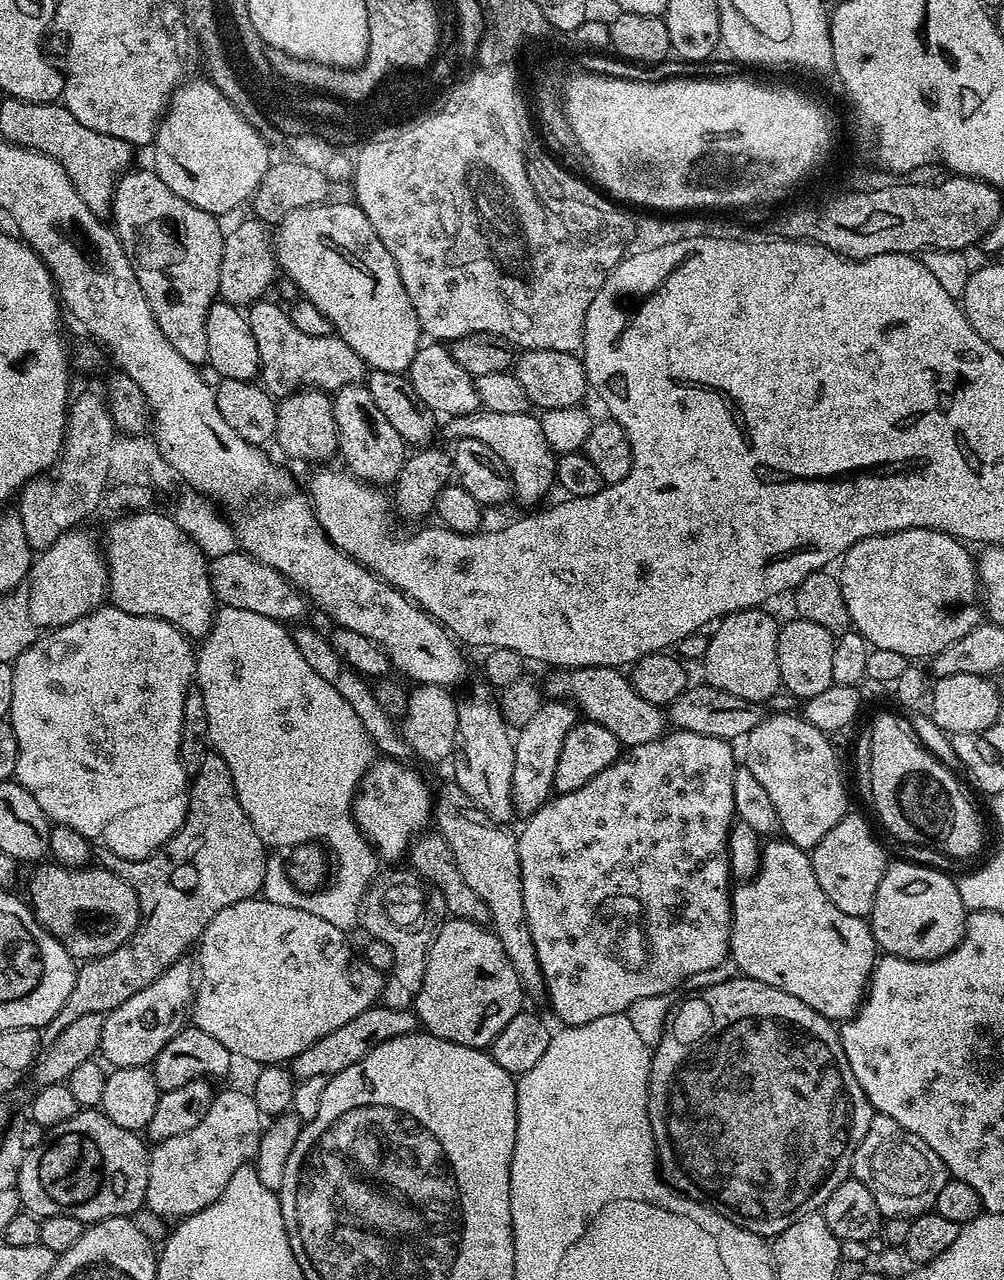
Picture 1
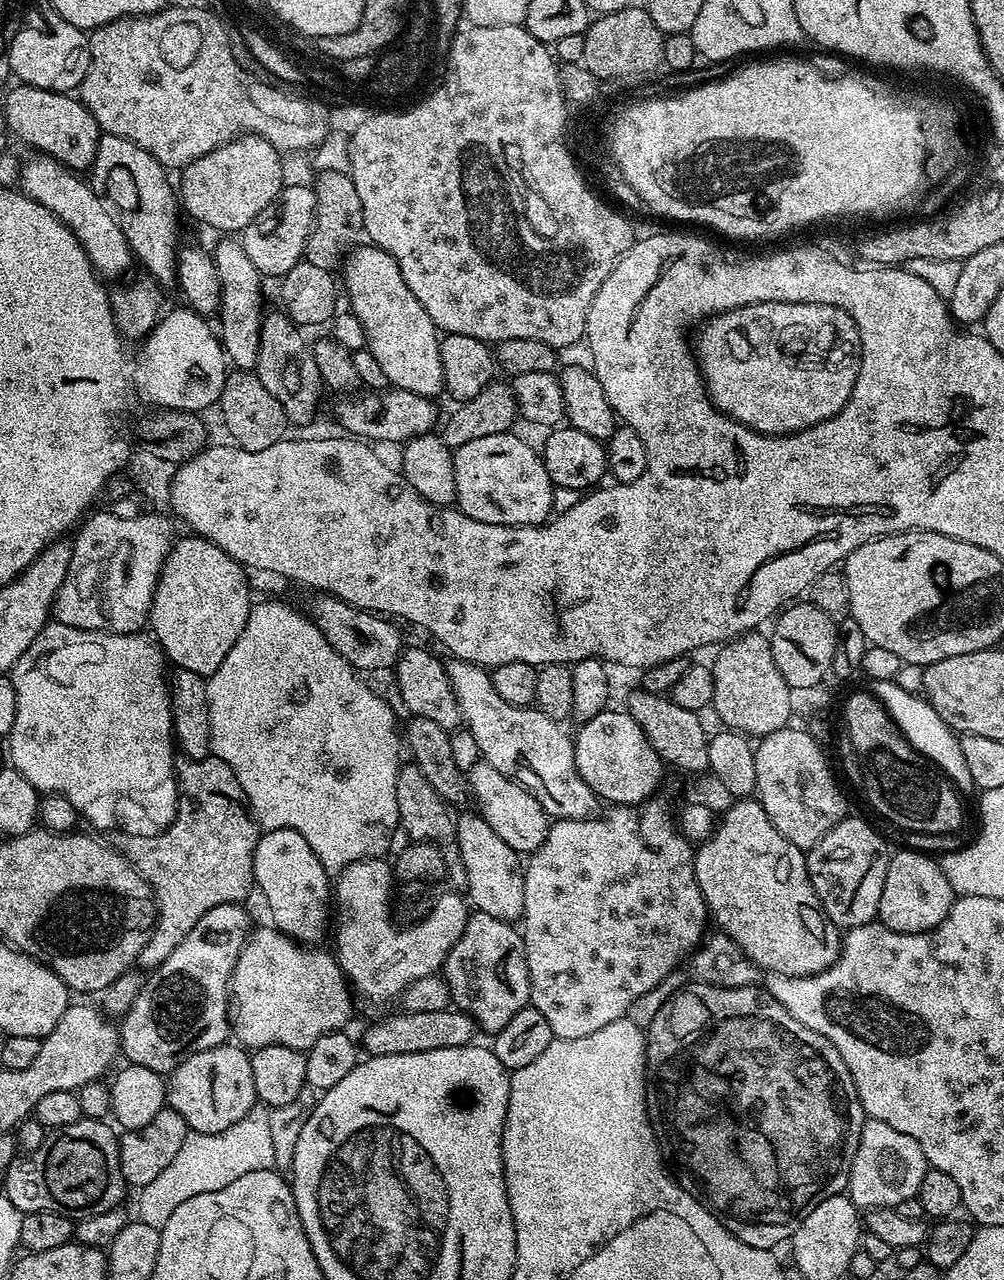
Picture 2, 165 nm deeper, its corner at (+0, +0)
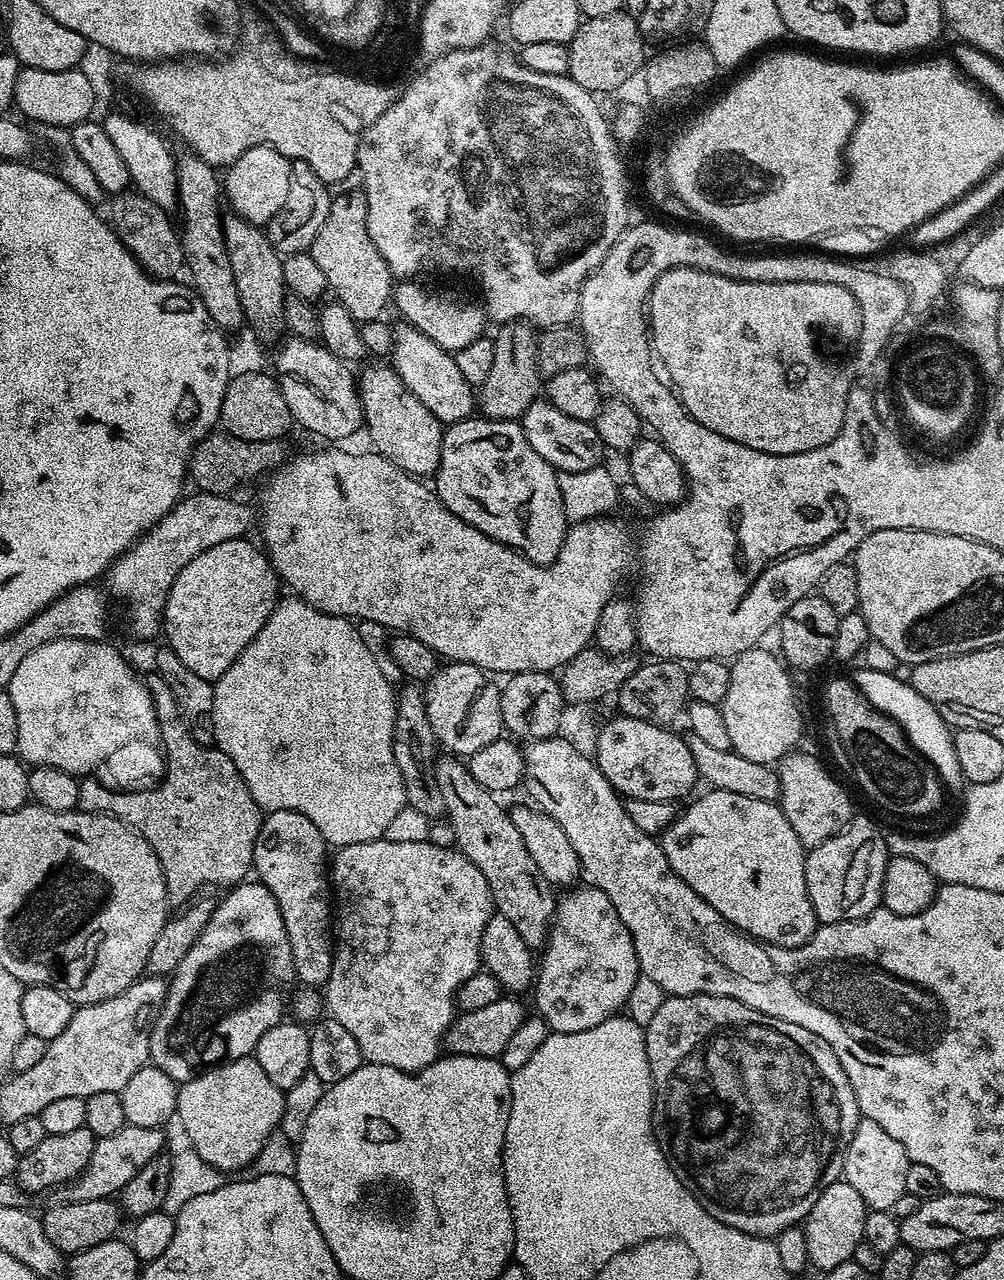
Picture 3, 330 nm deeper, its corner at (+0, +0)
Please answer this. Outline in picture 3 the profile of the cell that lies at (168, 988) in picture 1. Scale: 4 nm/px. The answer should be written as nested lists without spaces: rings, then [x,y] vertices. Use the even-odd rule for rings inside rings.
[[[241,882],[225,891],[228,893],[221,898],[220,904],[218,900],[213,907],[206,930],[202,930],[198,942],[190,946],[186,958],[178,962],[176,971],[168,980],[164,1005],[158,1009],[152,1021],[148,1051],[151,1063],[158,1070],[170,1074],[177,1085],[193,1080],[205,1068],[222,1064],[225,1060],[252,1056],[258,1046],[258,1038],[262,1038],[270,1026],[285,1019],[286,1001],[293,991],[292,984],[297,983],[290,938],[287,937],[282,911],[274,895],[261,882],[248,883]]]

